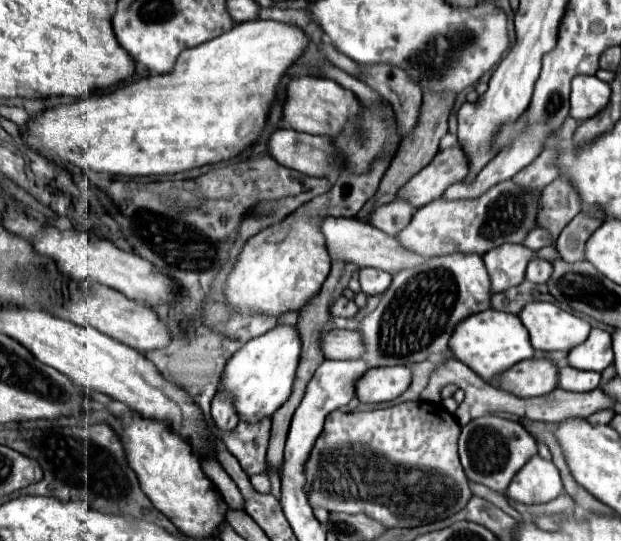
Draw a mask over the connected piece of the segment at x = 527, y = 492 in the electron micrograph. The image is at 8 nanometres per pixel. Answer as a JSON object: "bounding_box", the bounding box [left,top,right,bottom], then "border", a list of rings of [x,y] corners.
{"bounding_box":[506,455,564,505],"border":[[[534,455],[512,479],[506,489],[508,497],[526,505],[532,503],[548,503],[556,499],[564,491],[560,473],[552,461]]]}

